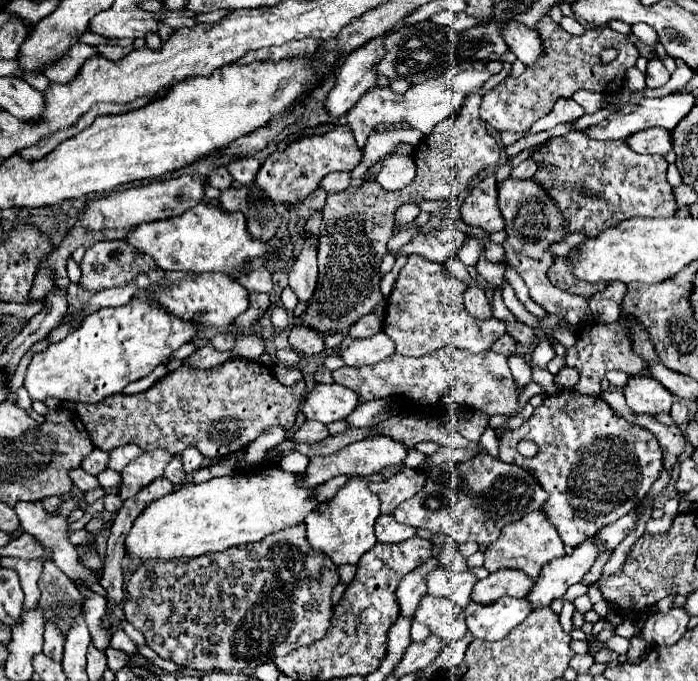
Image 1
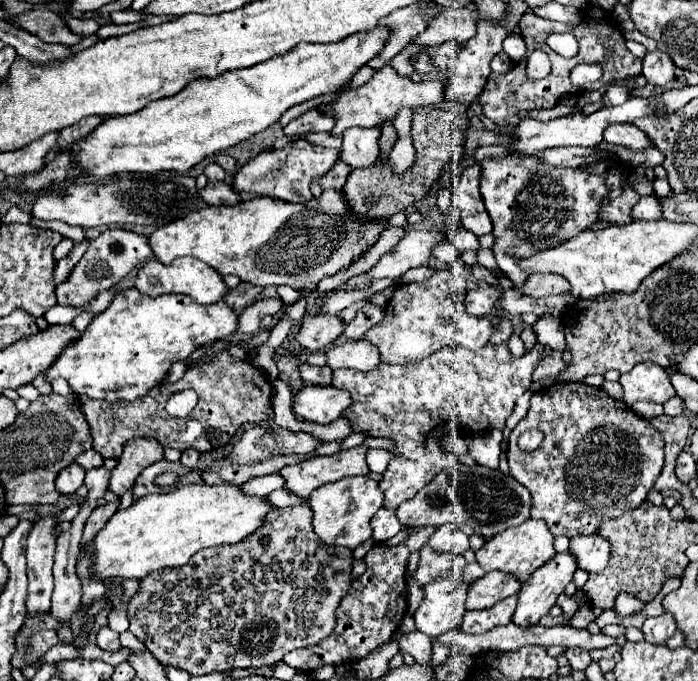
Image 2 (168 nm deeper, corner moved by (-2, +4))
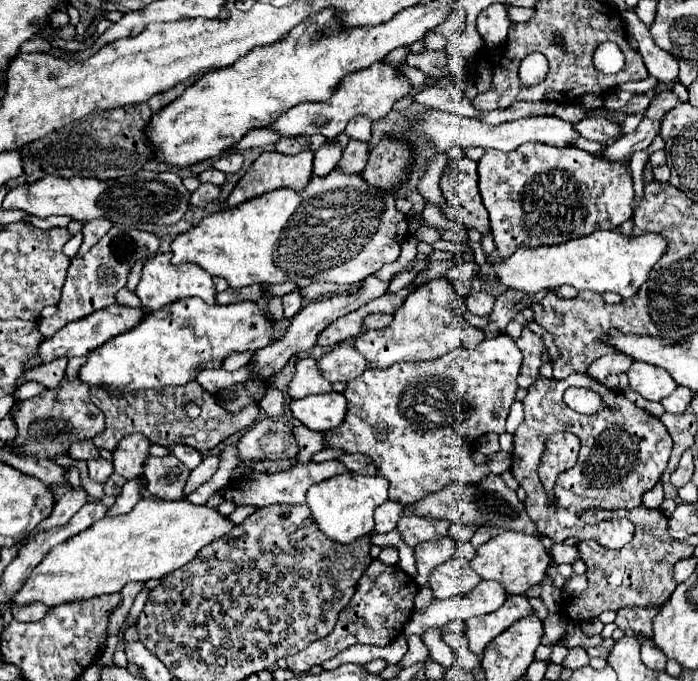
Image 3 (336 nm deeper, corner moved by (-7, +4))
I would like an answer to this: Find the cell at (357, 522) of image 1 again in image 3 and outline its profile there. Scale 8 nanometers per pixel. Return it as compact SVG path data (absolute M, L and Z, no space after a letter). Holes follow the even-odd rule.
M350 472L322 480L308 490L308 508L318 528L334 542L350 544L374 532L374 510L388 500L388 480L384 476L354 476Z

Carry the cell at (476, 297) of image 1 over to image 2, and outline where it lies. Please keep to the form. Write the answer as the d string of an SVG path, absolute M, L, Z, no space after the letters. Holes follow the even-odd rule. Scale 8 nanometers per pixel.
M493 286L483 288L471 288L465 296L467 312L473 316L485 316L489 310L493 310L493 304L499 300L499 292Z

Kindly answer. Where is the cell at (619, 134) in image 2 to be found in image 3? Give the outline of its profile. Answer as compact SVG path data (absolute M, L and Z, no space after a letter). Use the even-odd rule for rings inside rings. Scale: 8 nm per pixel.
M588 116L580 122L574 124L576 130L588 138L588 140L598 140L598 142L614 142L622 136L622 126L616 122L610 122L608 118L600 116Z

